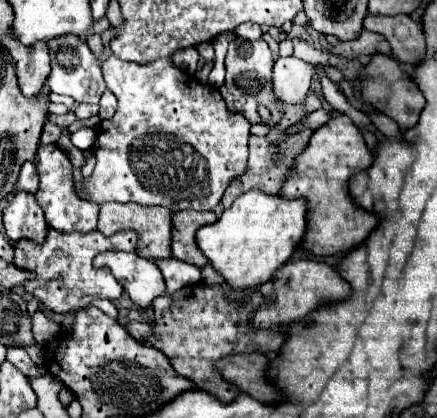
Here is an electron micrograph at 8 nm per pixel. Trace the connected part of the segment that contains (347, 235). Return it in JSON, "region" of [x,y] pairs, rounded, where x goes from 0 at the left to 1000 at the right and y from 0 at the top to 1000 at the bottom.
{"region":[[[769,273],[741,301],[719,311],[709,344],[673,383],[673,407],[664,411],[664,426],[654,426],[654,440],[641,455],[645,474],[696,474],[705,488],[705,545],[691,569],[691,593],[705,608],[787,608],[828,584],[860,545],[865,522],[838,502],[824,502],[796,464],[801,421],[842,407],[851,383],[856,378],[833,344],[824,311],[796,278]]]}

